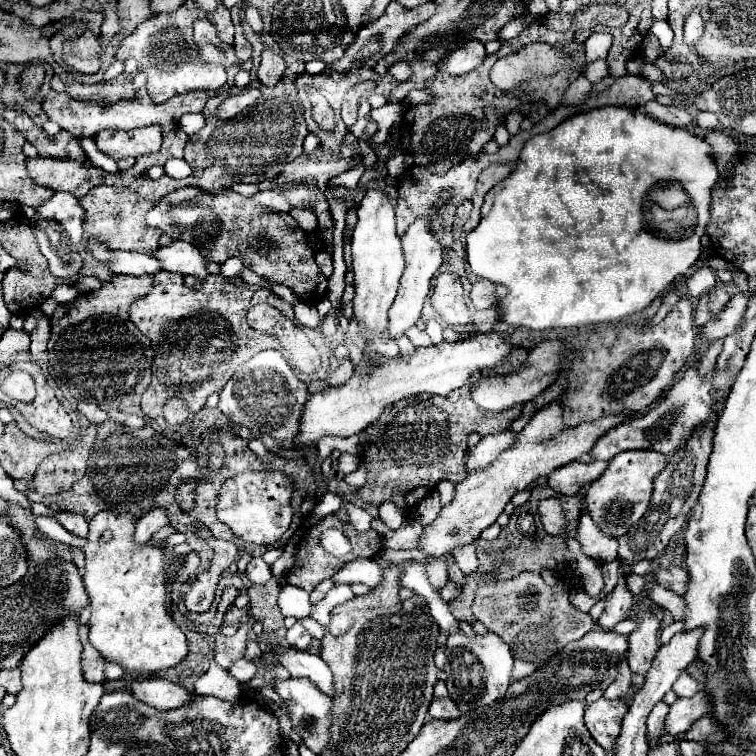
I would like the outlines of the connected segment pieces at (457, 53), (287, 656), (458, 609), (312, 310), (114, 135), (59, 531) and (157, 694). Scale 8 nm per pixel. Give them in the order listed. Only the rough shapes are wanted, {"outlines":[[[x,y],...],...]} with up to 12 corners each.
{"outlines":[[[465,41],[445,55],[443,71],[465,75],[485,59],[481,41]],[[275,645],[291,677],[311,679],[333,695],[333,675],[319,655]],[[467,577],[461,595],[449,603],[457,619],[473,621],[471,603],[477,583]],[[293,303],[295,317],[309,329],[321,327],[315,305]],[[161,127],[99,131],[97,149],[113,159],[155,153]],[[35,517],[35,523],[49,539],[65,545],[85,547],[63,529],[55,517]],[[161,677],[133,679],[133,695],[171,711],[189,705],[195,693]]]}

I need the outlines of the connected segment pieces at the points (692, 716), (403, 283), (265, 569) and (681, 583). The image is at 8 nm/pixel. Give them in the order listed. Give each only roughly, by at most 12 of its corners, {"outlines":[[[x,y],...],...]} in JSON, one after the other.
{"outlines":[[[705,691],[677,699],[665,717],[669,735],[685,733],[711,713]],[[429,219],[401,237],[405,271],[389,309],[389,335],[421,317],[443,245]],[[253,557],[245,569],[251,583],[267,583],[271,569],[261,557]],[[681,567],[653,573],[659,585],[683,595],[689,583]]]}

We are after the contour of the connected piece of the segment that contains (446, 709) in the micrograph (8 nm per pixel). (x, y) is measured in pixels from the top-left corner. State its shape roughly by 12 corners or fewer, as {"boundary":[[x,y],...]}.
{"boundary":[[435,697],[433,719],[457,719],[461,713],[451,697]]}

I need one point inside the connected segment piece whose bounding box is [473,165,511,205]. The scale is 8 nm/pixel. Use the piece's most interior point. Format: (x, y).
(492, 175)

